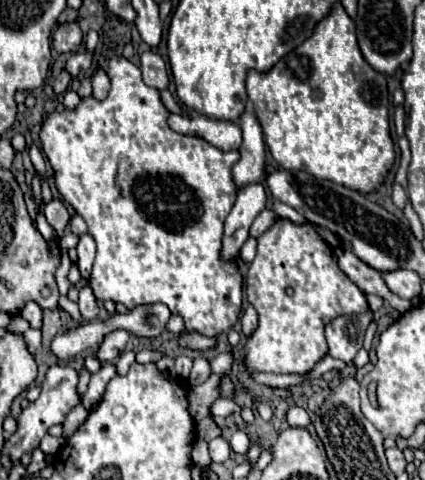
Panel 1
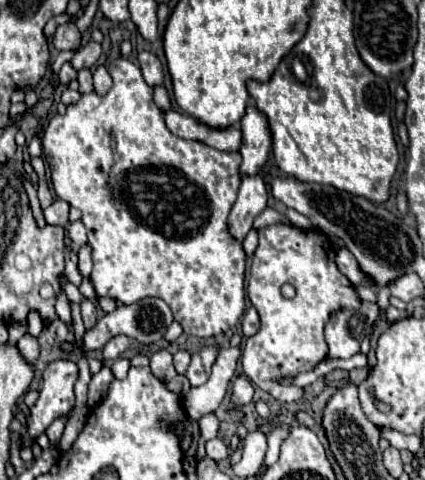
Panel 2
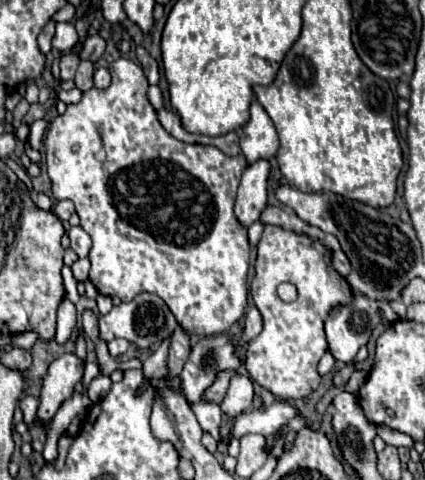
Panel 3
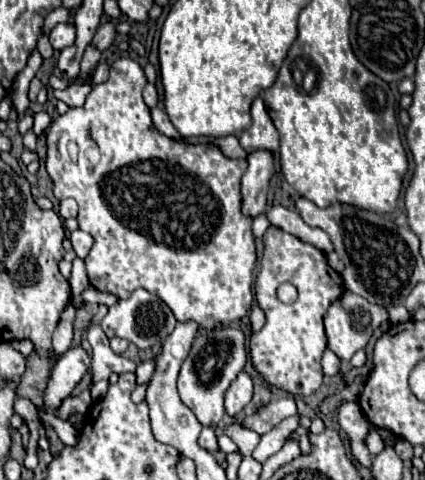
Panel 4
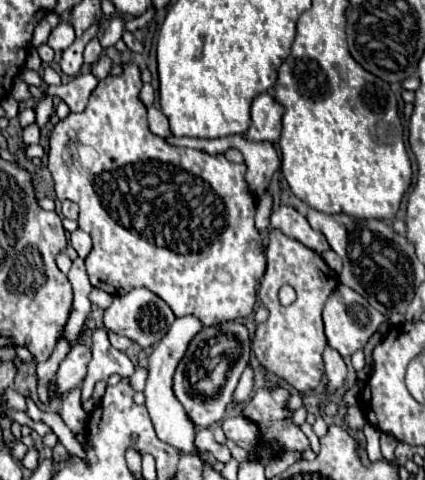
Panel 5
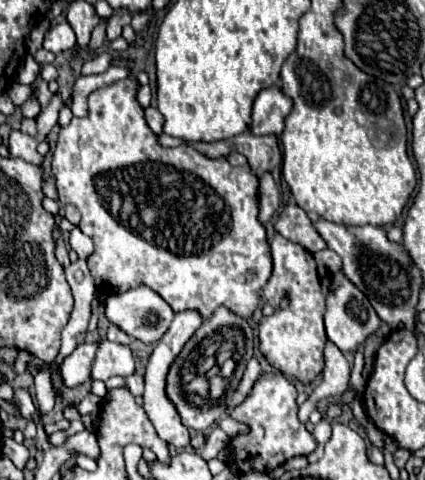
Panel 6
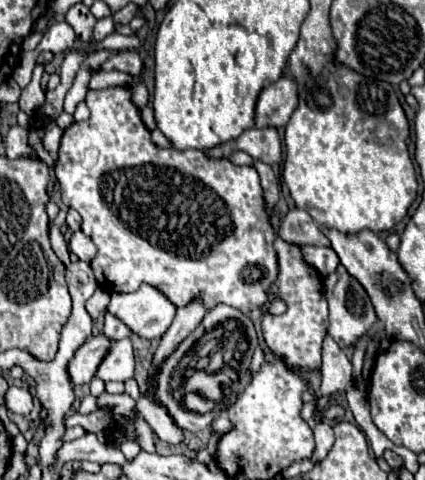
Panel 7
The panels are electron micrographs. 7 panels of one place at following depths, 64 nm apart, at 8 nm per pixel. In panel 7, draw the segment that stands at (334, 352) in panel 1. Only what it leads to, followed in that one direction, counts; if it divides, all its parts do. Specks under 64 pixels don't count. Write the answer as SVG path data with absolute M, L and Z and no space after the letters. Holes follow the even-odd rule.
M340 266L334 274L326 276L326 300L330 306L330 324L328 324L328 334L340 344L340 348L354 346L358 338L362 338L372 326L376 324L376 312L372 302L368 300L368 294L364 288Z

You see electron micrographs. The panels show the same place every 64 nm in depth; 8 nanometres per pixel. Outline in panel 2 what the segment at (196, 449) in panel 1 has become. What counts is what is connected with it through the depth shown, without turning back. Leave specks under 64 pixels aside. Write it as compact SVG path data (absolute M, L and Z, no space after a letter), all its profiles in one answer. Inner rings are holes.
M214 414L200 418L198 424L200 424L201 436L198 442L197 455L195 459L206 455L205 443L210 440L210 438L216 438L216 432L218 432L218 420L216 420Z

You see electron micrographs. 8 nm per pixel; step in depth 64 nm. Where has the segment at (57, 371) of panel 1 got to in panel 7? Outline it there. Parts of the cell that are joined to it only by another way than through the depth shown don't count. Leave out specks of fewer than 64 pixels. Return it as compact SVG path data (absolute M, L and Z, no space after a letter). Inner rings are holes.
M100 334L100 336L88 338L76 350L74 358L68 362L68 376L74 386L88 384L94 378L96 368L98 368L100 360L104 358L104 354L108 352L108 348L110 348L110 340Z

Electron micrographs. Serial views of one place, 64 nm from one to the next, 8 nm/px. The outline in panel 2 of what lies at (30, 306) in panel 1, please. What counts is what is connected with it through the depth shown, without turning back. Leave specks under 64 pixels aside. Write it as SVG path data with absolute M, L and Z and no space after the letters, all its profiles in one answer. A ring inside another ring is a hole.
M36 310L28 312L26 322L28 322L28 332L30 332L32 336L38 336L38 334L40 334L40 330L42 330L42 318L40 318L40 314L38 314Z

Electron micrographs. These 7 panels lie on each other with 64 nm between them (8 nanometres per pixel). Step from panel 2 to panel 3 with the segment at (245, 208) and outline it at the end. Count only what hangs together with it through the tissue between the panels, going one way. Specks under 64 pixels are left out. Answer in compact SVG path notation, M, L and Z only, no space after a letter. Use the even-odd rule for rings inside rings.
M258 160L248 166L242 174L238 198L234 204L234 214L244 228L256 222L266 208L266 180L270 166L266 160Z

